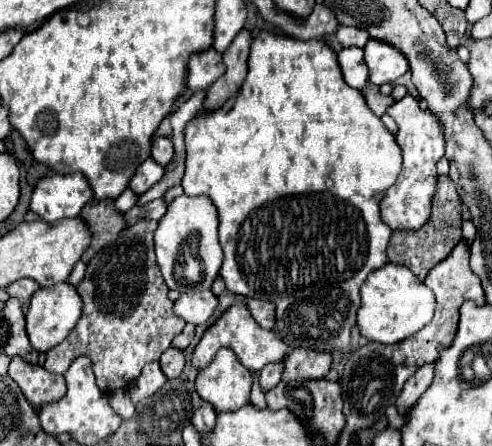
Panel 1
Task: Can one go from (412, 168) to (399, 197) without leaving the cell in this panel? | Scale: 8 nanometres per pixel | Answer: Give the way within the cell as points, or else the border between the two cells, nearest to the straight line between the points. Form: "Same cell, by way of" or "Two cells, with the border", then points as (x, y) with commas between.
Same cell, by way of (408, 183)

